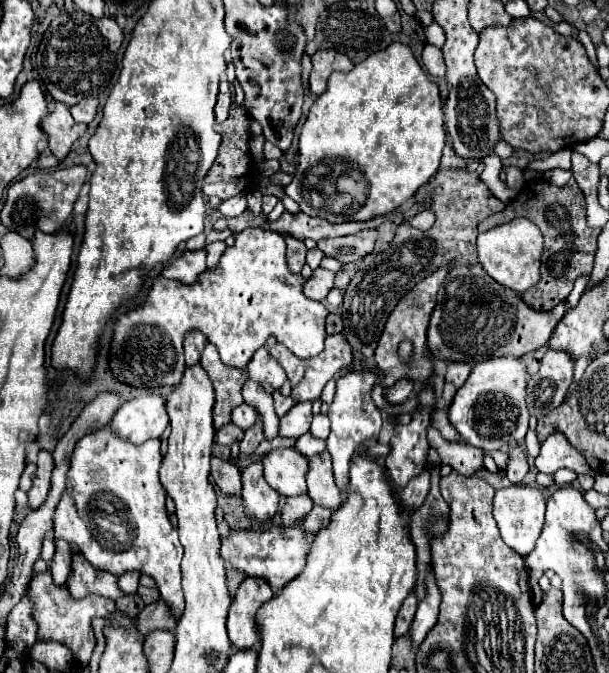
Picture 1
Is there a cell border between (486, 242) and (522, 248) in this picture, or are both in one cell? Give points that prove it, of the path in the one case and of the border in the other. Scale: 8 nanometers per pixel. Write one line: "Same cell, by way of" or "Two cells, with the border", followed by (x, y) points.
Same cell, by way of (524, 243)

